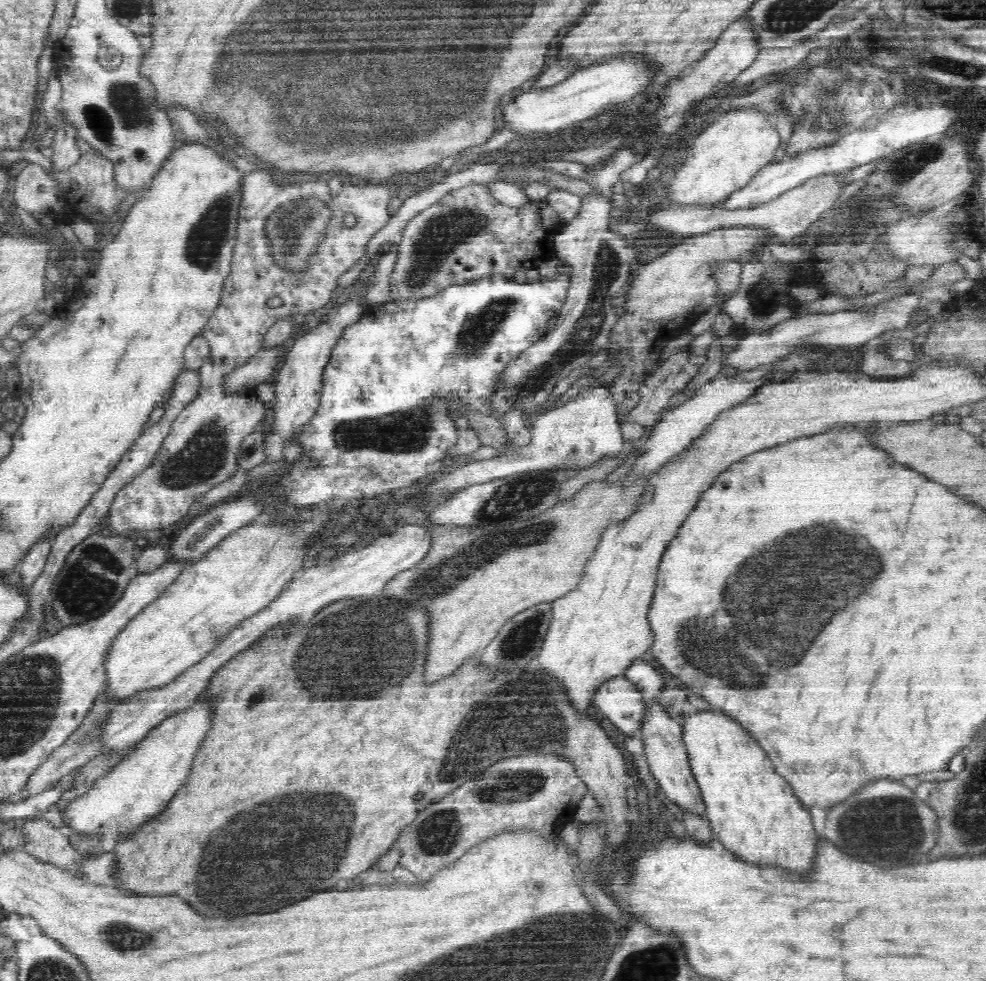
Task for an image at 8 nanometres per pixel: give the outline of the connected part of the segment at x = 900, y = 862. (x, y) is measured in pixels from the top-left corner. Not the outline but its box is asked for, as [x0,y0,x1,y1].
[822,778,936,868]

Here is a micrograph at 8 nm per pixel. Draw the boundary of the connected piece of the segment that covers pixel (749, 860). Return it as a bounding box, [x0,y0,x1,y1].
[683,712,820,878]

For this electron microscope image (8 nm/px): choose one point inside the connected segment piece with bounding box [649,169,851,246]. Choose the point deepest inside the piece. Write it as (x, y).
(788, 215)

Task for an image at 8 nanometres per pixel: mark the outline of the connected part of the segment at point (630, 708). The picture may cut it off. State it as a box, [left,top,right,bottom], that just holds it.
[593,677,649,738]

